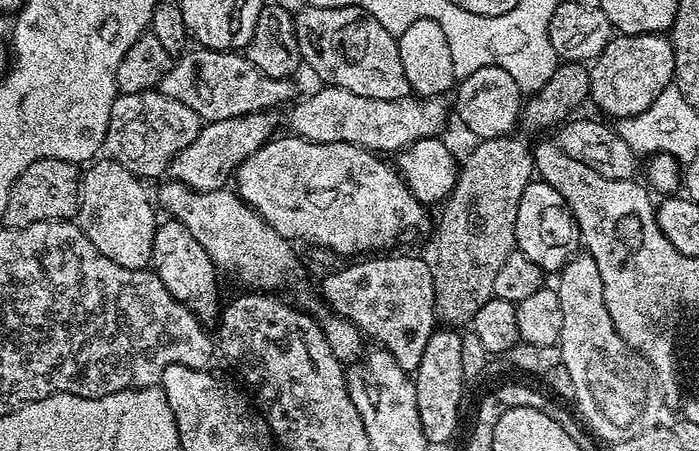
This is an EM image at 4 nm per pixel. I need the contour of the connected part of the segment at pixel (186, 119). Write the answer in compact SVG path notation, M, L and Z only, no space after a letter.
M163 91L120 94L114 106L110 106L110 126L106 126L103 151L135 176L156 176L163 173L194 138L198 138L201 127L199 114L190 110L190 106L164 95Z

